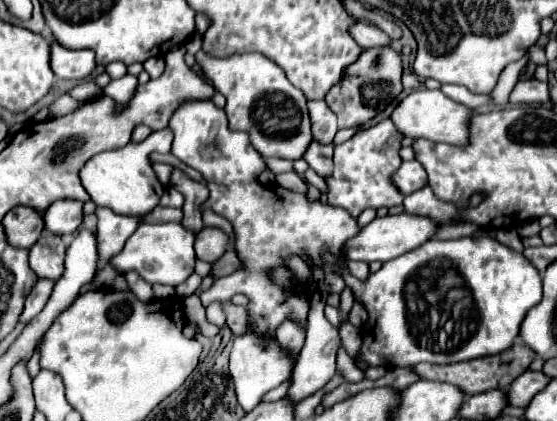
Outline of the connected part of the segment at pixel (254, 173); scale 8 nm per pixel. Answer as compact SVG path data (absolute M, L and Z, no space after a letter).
M203 100L197 104L181 104L181 108L177 108L177 112L173 114L169 128L175 134L171 150L173 156L177 156L183 164L199 170L205 182L215 182L223 186L255 182L265 170L269 170L265 158L253 148L249 134L231 130L225 112L215 108L211 100Z

